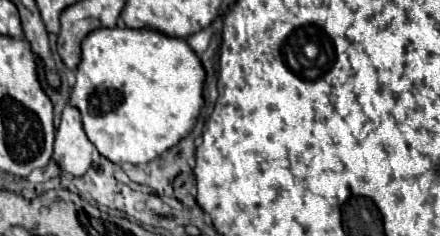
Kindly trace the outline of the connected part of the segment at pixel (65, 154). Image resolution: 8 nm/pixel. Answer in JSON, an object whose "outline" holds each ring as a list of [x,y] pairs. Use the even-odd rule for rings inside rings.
{"outline":[[[67,104],[61,116],[61,126],[55,134],[55,162],[63,172],[69,172],[71,176],[83,176],[93,160],[93,150],[95,146],[83,130],[79,110]]]}

